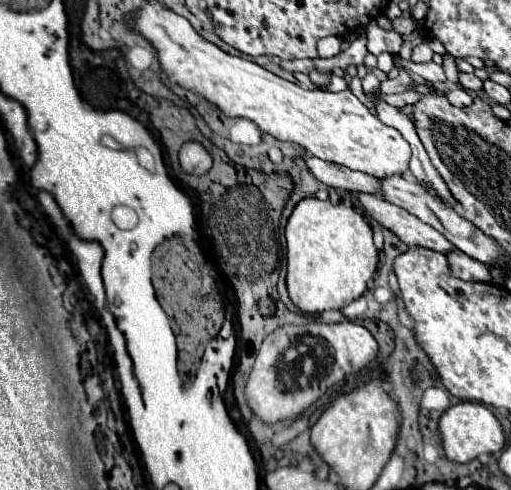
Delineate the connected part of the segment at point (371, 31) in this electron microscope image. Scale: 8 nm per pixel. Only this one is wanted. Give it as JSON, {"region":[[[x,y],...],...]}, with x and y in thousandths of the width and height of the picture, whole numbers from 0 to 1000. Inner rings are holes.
{"region":[[[726,43],[718,55],[714,55],[714,71],[718,71],[718,100],[722,100],[722,108],[730,108],[730,112],[746,112],[746,108],[765,108],[765,112],[773,112],[773,108],[781,108],[781,100],[785,100],[785,88],[789,88],[789,80],[785,80],[785,71],[781,67],[773,67],[773,63],[753,63],[753,59],[746,59],[734,43]]]}

